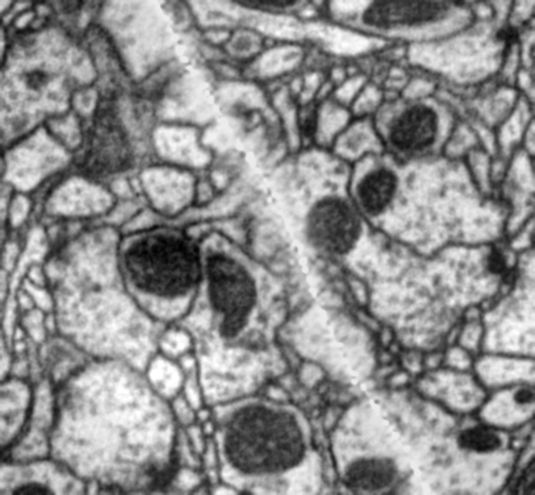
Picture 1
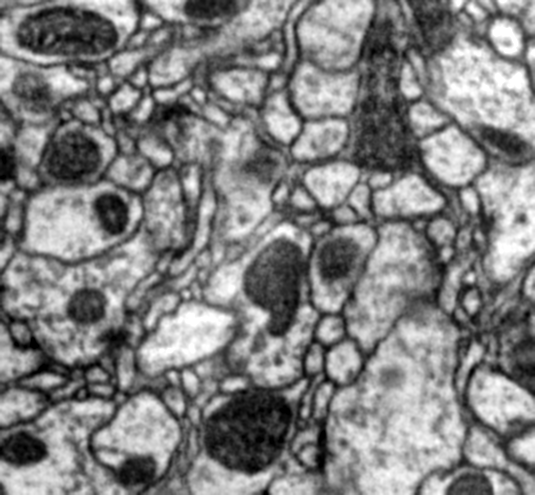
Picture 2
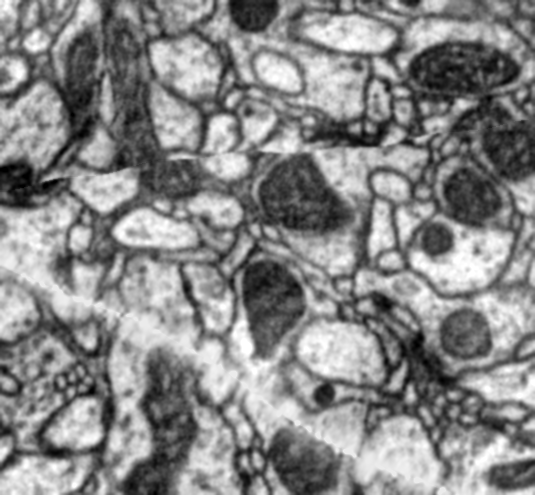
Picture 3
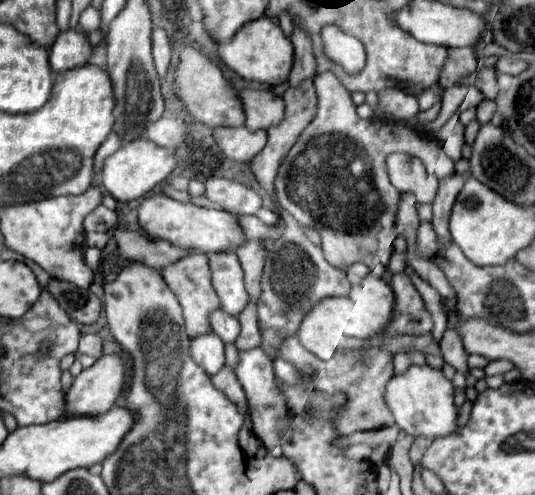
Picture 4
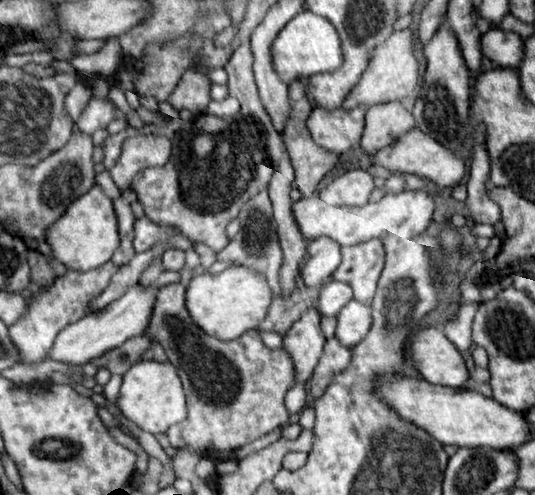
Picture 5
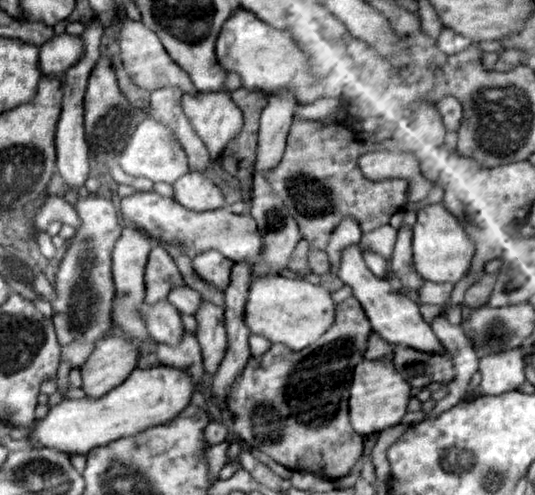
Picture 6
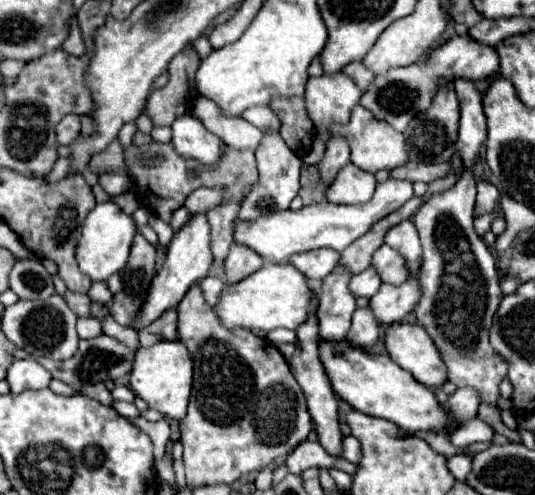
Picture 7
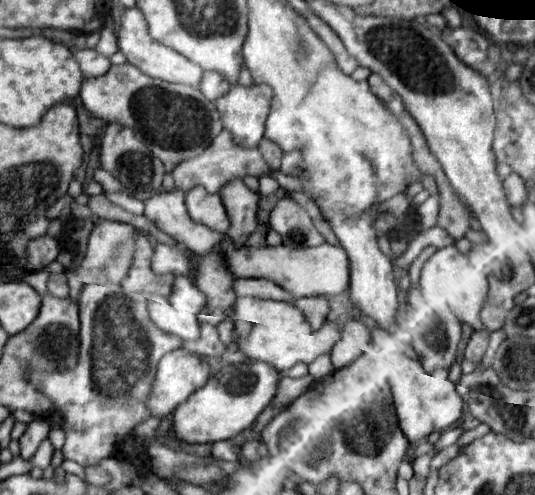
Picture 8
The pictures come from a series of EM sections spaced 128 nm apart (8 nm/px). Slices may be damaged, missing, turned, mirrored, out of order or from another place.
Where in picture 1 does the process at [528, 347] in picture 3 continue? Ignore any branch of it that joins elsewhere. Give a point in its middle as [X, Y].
[472, 330]

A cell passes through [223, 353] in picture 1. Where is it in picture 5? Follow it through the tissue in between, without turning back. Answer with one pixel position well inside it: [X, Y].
[256, 247]

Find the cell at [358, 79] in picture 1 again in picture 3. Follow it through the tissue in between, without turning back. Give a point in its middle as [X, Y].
[395, 135]

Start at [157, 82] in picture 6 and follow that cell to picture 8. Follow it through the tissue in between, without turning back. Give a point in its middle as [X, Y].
[160, 62]

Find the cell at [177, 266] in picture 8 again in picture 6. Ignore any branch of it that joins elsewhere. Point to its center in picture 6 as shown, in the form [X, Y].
[129, 256]

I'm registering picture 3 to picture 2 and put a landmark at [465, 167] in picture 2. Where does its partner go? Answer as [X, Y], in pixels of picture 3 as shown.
[81, 196]

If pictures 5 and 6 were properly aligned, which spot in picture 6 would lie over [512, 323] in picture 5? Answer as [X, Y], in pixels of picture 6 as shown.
[17, 334]

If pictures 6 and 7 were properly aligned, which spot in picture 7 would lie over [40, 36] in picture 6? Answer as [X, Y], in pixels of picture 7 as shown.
[499, 30]

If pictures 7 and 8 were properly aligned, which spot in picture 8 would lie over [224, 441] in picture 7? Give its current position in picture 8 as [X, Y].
[362, 470]

